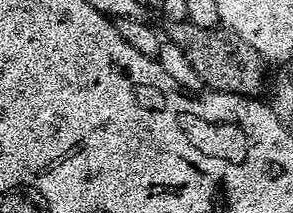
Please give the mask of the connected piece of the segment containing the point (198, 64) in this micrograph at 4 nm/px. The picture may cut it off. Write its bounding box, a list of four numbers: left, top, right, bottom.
[166,21,268,97]

